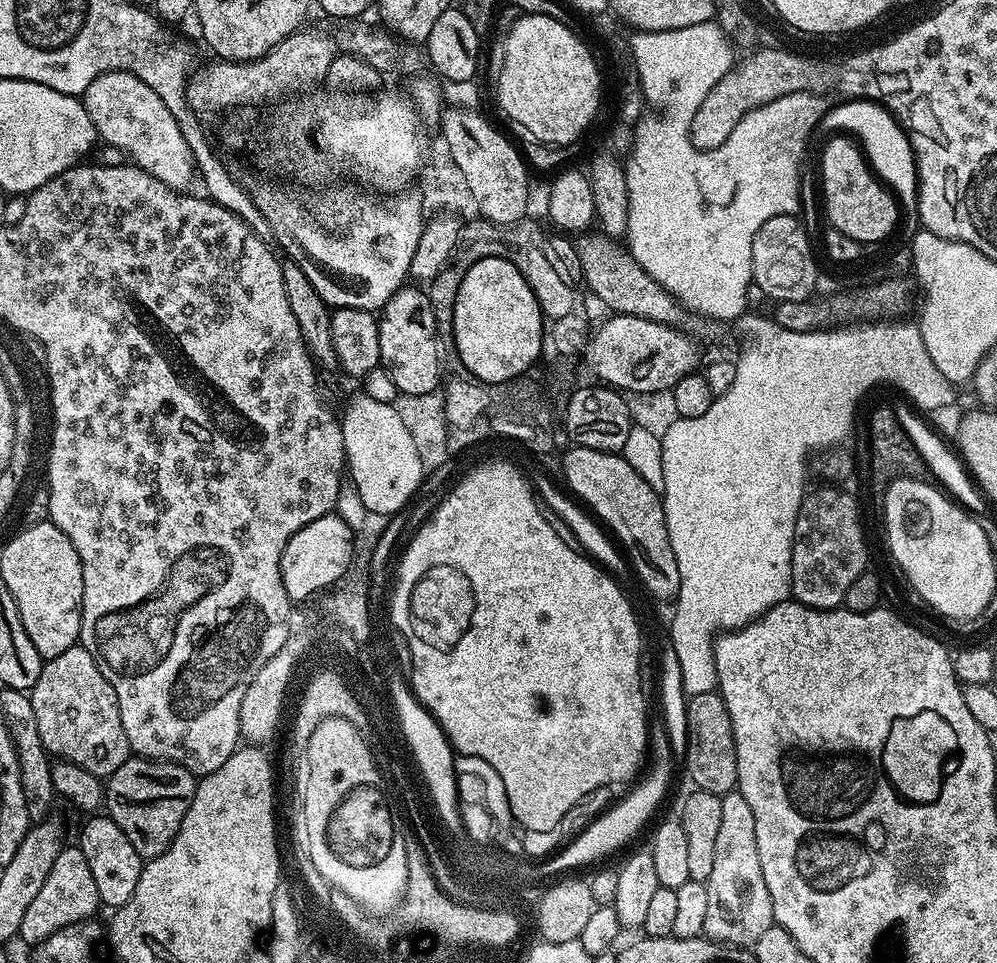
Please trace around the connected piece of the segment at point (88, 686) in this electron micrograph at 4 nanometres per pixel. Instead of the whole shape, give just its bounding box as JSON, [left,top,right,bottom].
[30,647,129,778]

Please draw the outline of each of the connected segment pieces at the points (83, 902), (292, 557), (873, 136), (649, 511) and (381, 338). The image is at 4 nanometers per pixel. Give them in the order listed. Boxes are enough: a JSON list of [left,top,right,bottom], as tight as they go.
[[19,846,101,946],[280,514,354,602],[823,100,918,210],[564,446,680,596],[378,287,442,394]]

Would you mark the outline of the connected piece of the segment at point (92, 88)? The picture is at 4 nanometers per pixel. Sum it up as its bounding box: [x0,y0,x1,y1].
[82,72,194,190]

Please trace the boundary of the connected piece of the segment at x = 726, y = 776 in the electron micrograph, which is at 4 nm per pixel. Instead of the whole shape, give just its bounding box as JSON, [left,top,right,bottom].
[686,691,738,797]

